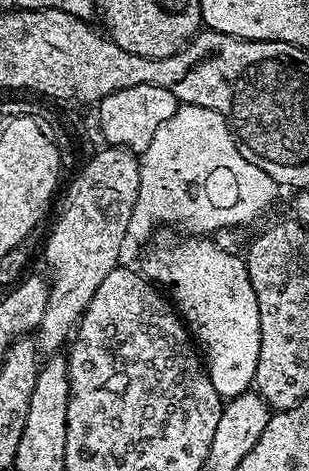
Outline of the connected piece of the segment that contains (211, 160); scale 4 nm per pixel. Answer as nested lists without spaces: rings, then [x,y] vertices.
[[[178,104],[175,115],[171,115],[171,119],[167,119],[167,123],[163,123],[163,127],[159,127],[159,131],[155,131],[155,139],[151,139],[151,147],[147,147],[147,151],[140,154],[139,160],[141,162],[139,195],[135,199],[135,211],[131,211],[131,223],[129,224],[129,237],[132,240],[147,240],[156,225],[178,225],[179,228],[186,229],[184,232],[189,235],[213,235],[216,229],[225,229],[228,225],[241,225],[244,221],[259,216],[261,209],[267,208],[272,203],[273,196],[279,192],[277,182],[271,179],[271,175],[267,175],[267,171],[259,171],[259,167],[255,167],[255,163],[247,163],[247,159],[243,159],[243,155],[239,155],[237,140],[233,138],[233,130],[229,128],[224,113],[216,113],[207,107]]]

